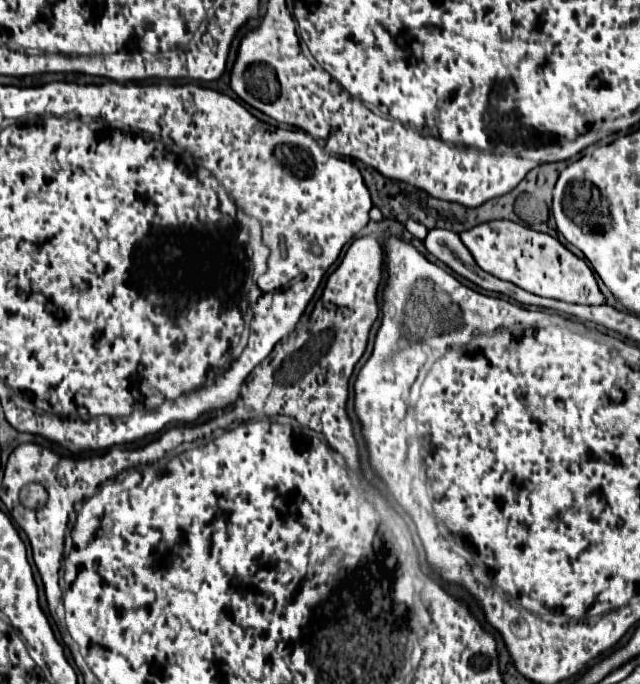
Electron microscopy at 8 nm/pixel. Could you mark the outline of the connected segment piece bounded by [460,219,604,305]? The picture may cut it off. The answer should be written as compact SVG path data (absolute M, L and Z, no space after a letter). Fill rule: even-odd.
M498 219L480 223L468 231L460 233L464 245L476 259L476 263L490 275L510 281L534 295L552 297L568 303L582 303L582 305L602 305L604 295L598 289L598 283L586 265L584 259L576 257L568 251L556 237L534 231L526 225Z

